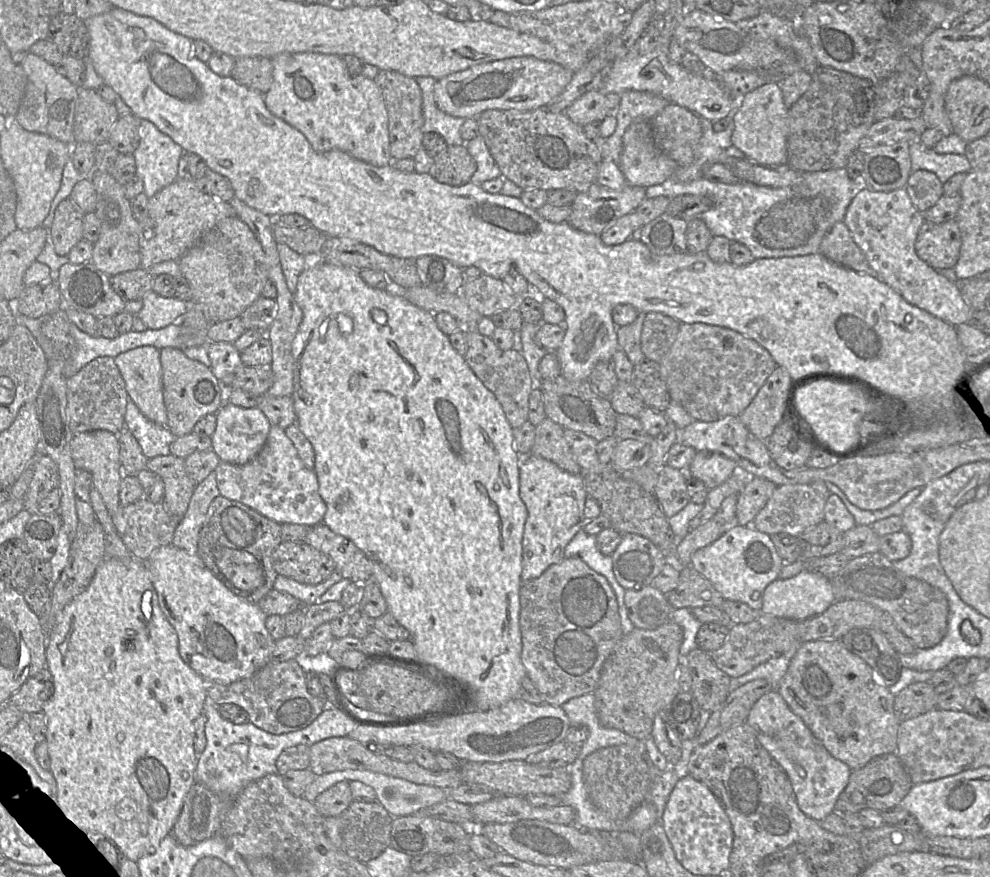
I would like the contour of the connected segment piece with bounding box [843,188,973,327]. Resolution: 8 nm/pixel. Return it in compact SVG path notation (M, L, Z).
M905 188L890 192L873 192L868 189L860 191L849 204L843 221L878 278L900 294L907 302L954 327L970 322L973 309L960 291L960 282L950 281L921 260L916 253L915 242L924 223L924 216L913 205Z

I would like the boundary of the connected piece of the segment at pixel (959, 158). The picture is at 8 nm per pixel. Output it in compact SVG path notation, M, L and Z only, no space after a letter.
M919 141L909 146L911 171L929 171L935 174L944 184L952 176L967 174L972 167L964 155L938 154L933 149L926 148Z

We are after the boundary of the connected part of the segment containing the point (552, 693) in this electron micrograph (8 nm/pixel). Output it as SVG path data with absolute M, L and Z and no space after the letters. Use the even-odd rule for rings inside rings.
M580 557L564 558L547 568L540 577L522 584L519 626L522 664L544 703L552 706L562 706L572 698L593 693L605 660L624 636L617 598L609 582Z

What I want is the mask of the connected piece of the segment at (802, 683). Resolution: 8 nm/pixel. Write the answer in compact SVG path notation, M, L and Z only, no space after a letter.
M839 639L802 643L777 688L772 690L781 694L830 754L852 770L865 766L874 757L896 752L900 722L894 713L895 695Z

